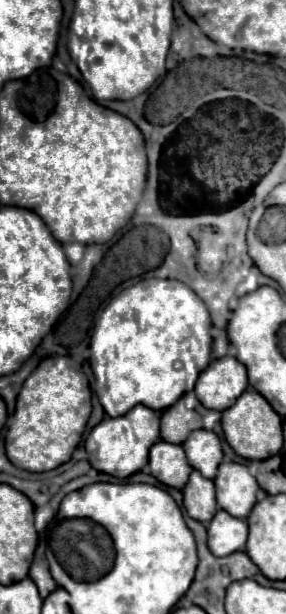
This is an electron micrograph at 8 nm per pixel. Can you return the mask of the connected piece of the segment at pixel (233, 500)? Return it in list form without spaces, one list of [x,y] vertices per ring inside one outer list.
[[[221,463],[215,481],[216,500],[219,508],[245,519],[257,501],[259,485],[249,469],[241,463]]]

